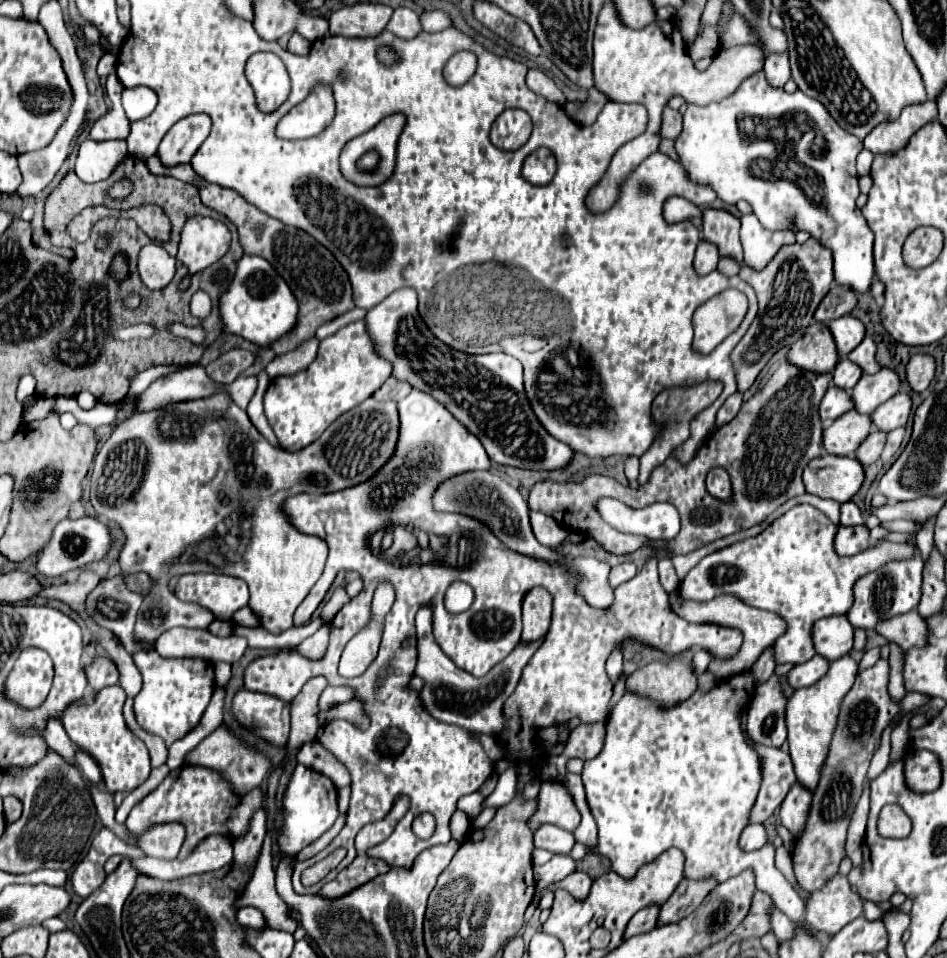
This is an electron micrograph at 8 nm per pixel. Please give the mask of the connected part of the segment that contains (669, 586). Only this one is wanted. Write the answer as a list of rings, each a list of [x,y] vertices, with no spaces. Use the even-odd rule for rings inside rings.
[[[661,558],[659,560],[659,580],[661,580],[661,586],[667,592],[673,592],[679,586],[679,580],[677,580],[677,574],[675,574],[671,558]]]

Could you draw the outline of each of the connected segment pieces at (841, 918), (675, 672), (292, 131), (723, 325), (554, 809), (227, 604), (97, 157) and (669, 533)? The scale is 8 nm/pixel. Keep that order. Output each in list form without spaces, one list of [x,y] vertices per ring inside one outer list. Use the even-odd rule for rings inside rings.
[[[835,874],[833,878],[829,878],[819,890],[811,892],[811,896],[805,902],[807,924],[827,934],[837,934],[845,924],[849,924],[857,916],[863,916],[863,902],[861,902],[861,896],[851,890],[851,884],[845,874]]]
[[[691,652],[675,656],[669,664],[651,662],[627,678],[625,690],[653,700],[661,708],[673,708],[697,690],[697,674],[691,670]]]
[[[315,88],[307,100],[293,106],[287,112],[277,128],[275,134],[281,138],[309,138],[317,132],[325,130],[329,120],[333,120],[333,94],[329,88]]]
[[[725,290],[707,300],[693,314],[693,350],[709,354],[709,344],[721,344],[745,318],[747,298],[739,290]]]
[[[543,782],[539,792],[539,810],[531,816],[531,830],[539,828],[541,822],[557,824],[565,830],[573,830],[579,824],[579,812],[569,798],[569,792],[559,782]]]
[[[183,574],[175,586],[175,596],[183,602],[205,606],[219,620],[229,620],[233,612],[247,606],[247,582],[223,574]]]
[[[85,140],[79,146],[75,172],[87,184],[101,182],[107,180],[127,156],[129,150],[125,140],[109,140],[109,142]]]
[[[599,500],[597,508],[603,520],[613,524],[613,528],[621,528],[621,532],[629,534],[643,534],[651,540],[673,540],[681,530],[677,510],[667,502],[635,510],[625,508],[619,500]]]

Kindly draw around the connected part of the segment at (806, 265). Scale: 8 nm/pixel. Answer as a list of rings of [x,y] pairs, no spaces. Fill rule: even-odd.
[[[809,238],[805,244],[785,246],[781,254],[777,254],[777,260],[771,260],[771,264],[767,264],[761,272],[753,272],[749,266],[743,266],[739,278],[751,284],[759,298],[757,318],[731,352],[737,390],[745,392],[777,350],[791,346],[805,334],[805,328],[813,320],[813,312],[833,284],[833,258],[821,242]]]

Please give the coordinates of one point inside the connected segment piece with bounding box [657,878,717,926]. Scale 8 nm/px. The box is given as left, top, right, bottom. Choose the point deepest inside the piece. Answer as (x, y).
(687, 898)

